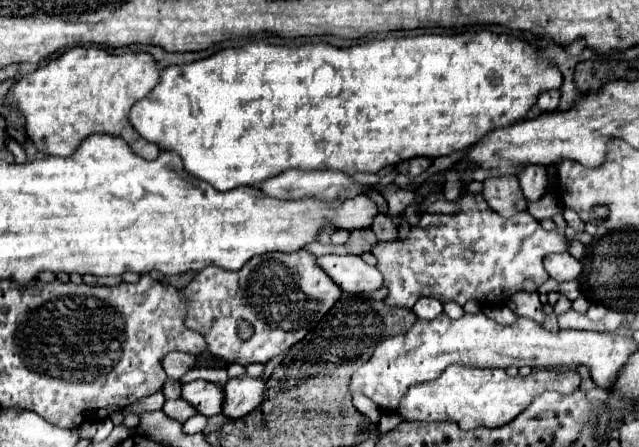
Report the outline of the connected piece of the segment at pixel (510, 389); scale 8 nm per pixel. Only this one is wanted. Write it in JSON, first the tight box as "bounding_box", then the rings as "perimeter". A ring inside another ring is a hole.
{"bounding_box":[398,366,580,430],"perimeter":[[[448,366],[440,378],[412,386],[406,398],[402,398],[398,414],[406,420],[452,420],[462,430],[474,430],[480,426],[498,428],[512,422],[542,392],[554,390],[560,394],[572,394],[578,386],[580,374],[576,370],[534,370],[528,376],[508,376],[500,368]]]}

